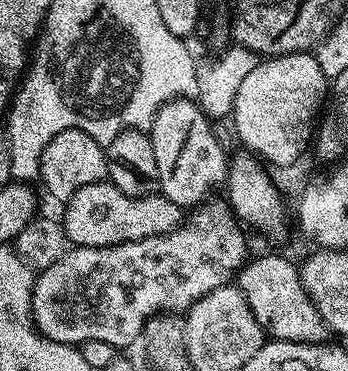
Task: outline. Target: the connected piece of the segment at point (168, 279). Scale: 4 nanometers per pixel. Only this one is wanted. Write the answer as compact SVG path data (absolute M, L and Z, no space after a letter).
M207 200L205 203L197 206L193 210L194 213L189 214L188 220L179 225L178 228L172 230L171 233L164 235L156 235L155 237L145 237L139 241L129 241L128 243L120 243L119 245L109 245L108 247L77 247L67 248L64 256L56 263L52 263L47 269L41 270L34 278L34 290L32 291L32 299L30 300L30 314L34 317L34 326L40 330L48 339L52 339L56 343L64 343L75 347L81 346L83 341L88 339L101 339L103 343L112 343L116 347L122 345L130 345L135 340L141 338L142 329L150 317L158 314L171 313L182 315L186 310L191 309L200 299L204 299L204 295L208 295L212 291L216 291L222 285L229 285L237 278L239 271L248 260L246 254L246 237L242 234L243 226L234 215L234 210L230 208L225 200L214 201Z

